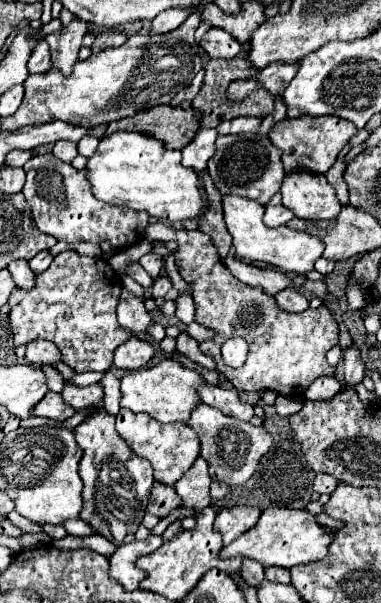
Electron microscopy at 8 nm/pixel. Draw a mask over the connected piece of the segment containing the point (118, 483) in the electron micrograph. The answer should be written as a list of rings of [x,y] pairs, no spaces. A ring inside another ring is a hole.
[[[98,409],[74,431],[76,443],[84,451],[80,459],[80,477],[84,483],[84,507],[80,511],[80,519],[114,545],[124,545],[134,541],[136,529],[146,515],[148,493],[152,491],[154,477],[152,465],[130,451],[130,447],[114,429],[114,421],[114,415]]]

